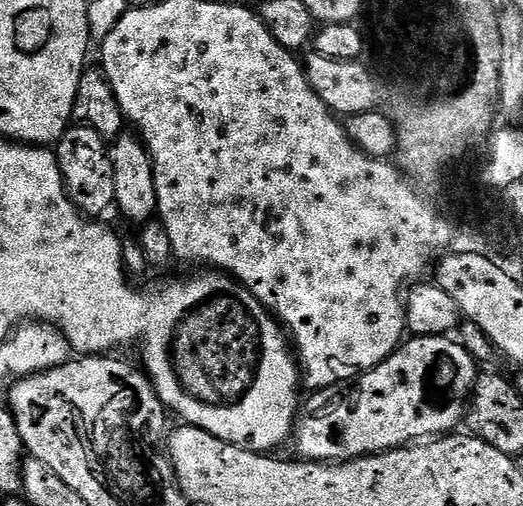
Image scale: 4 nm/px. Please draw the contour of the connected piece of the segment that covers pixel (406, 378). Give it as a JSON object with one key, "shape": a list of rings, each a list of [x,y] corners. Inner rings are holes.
{"shape":[[[450,336],[411,337],[376,368],[361,374],[355,381],[313,391],[310,399],[301,403],[300,413],[294,423],[292,443],[298,449],[297,457],[333,464],[339,460],[364,458],[367,454],[399,450],[402,446],[431,436],[445,436],[457,431],[464,418],[464,407],[471,401],[474,387],[480,381],[480,369],[474,363],[473,356],[452,339]]]}

